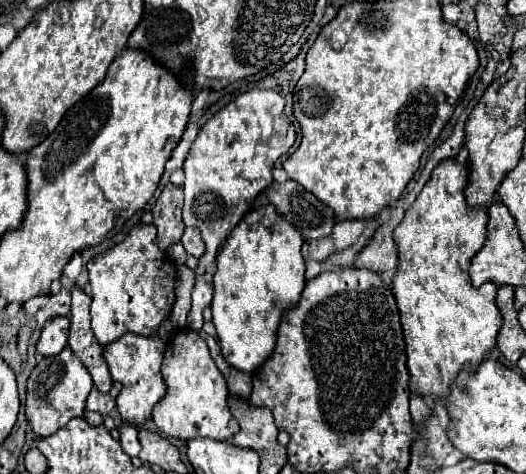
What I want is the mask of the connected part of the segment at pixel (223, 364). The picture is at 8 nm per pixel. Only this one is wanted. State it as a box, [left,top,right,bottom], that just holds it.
[203,334,253,400]

